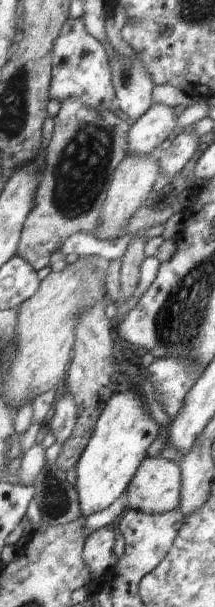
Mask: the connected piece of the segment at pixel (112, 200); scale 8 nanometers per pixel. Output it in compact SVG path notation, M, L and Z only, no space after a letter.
M127 153L125 158L113 171L111 185L107 188L102 206L102 223L98 232L93 235L99 239L115 239L125 235L124 228L134 212L149 202L149 193L160 175L159 161L153 153Z

